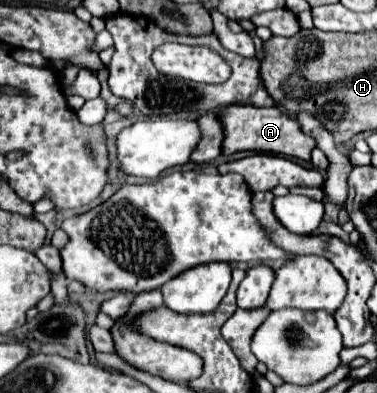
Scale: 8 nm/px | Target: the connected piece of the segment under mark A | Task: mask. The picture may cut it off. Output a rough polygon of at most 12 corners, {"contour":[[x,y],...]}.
{"contour":[[282,107],[218,111],[222,153],[310,161],[316,147]]}

